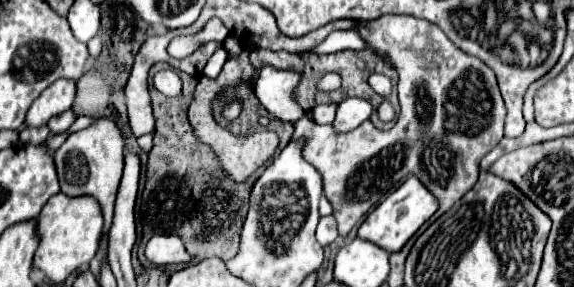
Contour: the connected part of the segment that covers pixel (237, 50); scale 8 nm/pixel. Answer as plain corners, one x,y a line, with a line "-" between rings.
230,35
230,37
224,41
224,49
226,49
228,57
238,57
238,55
244,51
242,43
240,43
240,41
238,41
234,35

